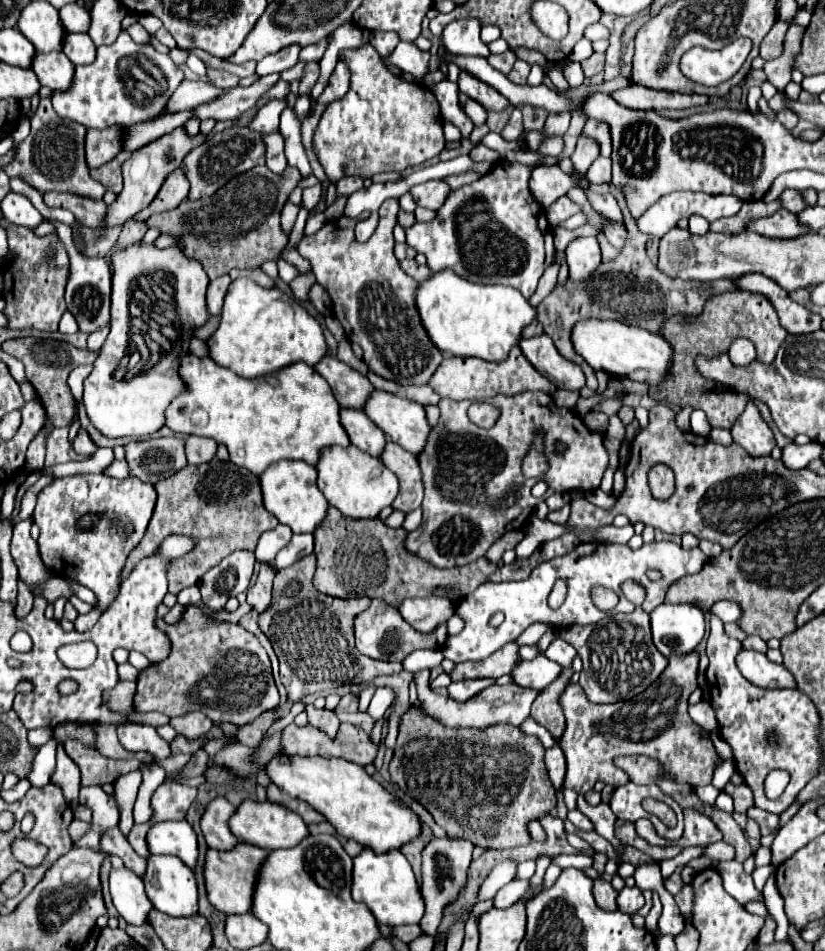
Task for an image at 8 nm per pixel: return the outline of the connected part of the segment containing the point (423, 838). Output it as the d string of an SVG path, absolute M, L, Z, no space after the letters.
M424 825L424 833L422 833L418 839L414 839L412 843L408 843L408 845L404 845L404 847L400 849L400 851L406 855L406 859L410 861L410 865L414 867L414 873L416 873L418 881L420 881L420 859L422 859L422 849L424 849L426 843L430 841L430 837L432 837L432 831L430 831L430 827Z

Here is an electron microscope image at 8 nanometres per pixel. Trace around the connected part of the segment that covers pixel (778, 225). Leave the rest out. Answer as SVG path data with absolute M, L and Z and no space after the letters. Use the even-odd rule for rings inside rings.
M778 209L772 217L764 217L760 221L752 221L748 224L749 231L758 233L766 237L798 237L802 233L806 233L806 229L802 229L802 225L798 225L798 215L790 213L788 209Z

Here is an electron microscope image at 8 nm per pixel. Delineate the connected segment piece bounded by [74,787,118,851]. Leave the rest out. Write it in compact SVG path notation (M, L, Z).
M82 787L80 789L80 803L90 807L94 817L92 817L92 829L74 845L84 845L92 849L100 849L100 835L118 825L118 807L112 795L108 795L102 787Z

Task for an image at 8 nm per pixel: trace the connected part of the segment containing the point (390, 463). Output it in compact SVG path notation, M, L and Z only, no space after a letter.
M388 441L386 449L382 453L382 461L400 479L400 493L398 493L392 507L400 509L404 513L418 509L422 503L422 497L424 497L422 471L418 465L418 455L406 453L406 449Z

